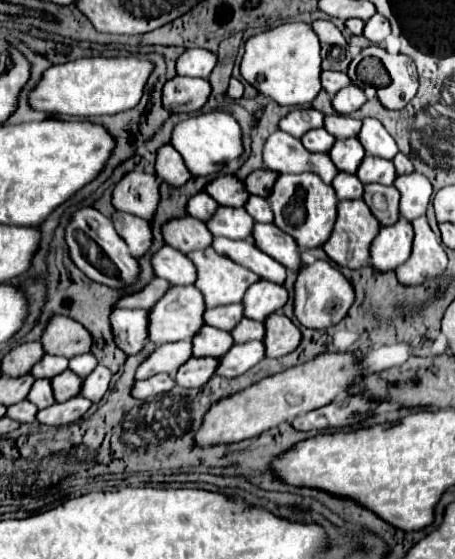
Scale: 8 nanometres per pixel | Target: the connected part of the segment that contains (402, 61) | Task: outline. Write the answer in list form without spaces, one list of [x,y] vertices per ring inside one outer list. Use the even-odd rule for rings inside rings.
[[[375,45],[363,49],[361,55],[379,57],[391,77],[391,83],[387,87],[377,89],[381,105],[387,109],[403,109],[417,91],[417,69],[413,59],[407,55],[391,55]]]

